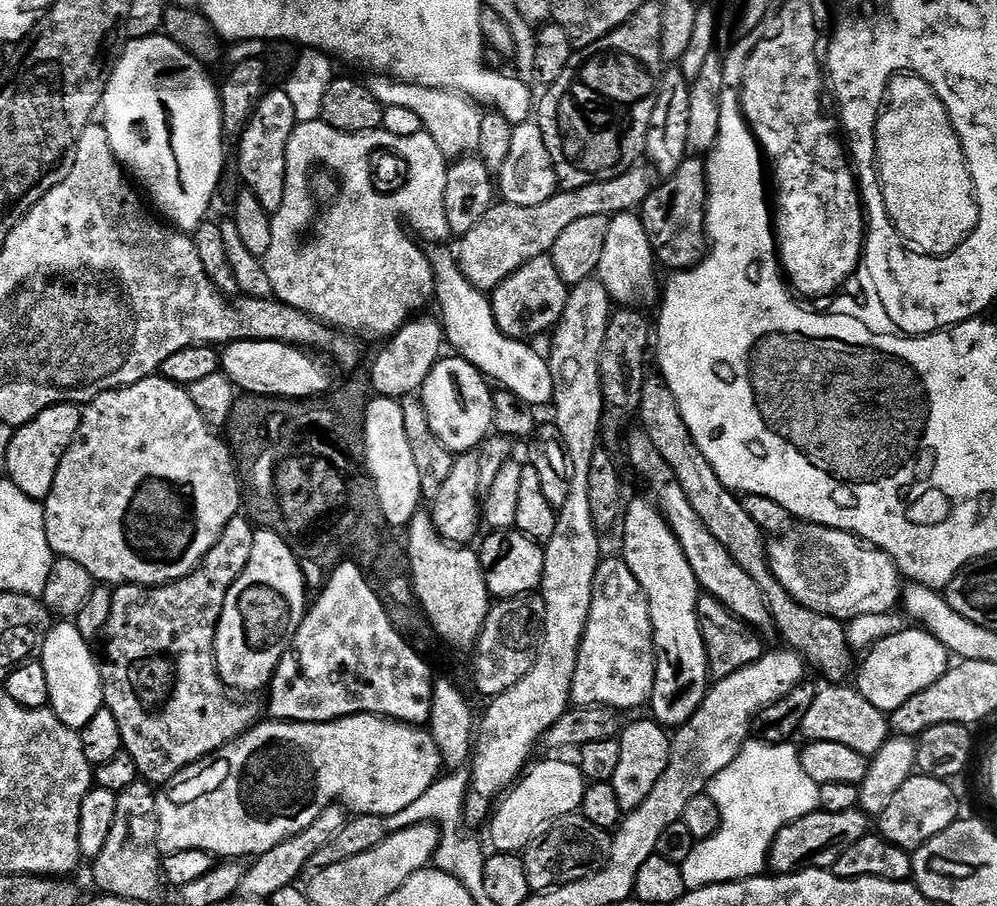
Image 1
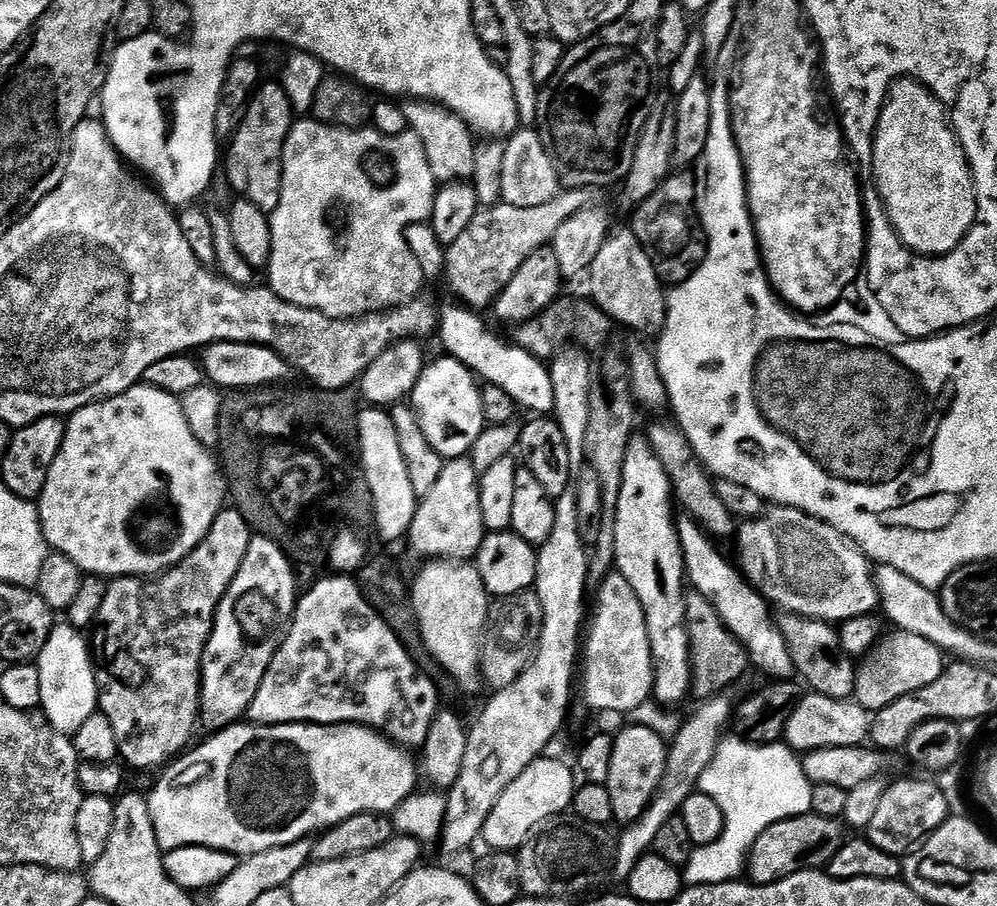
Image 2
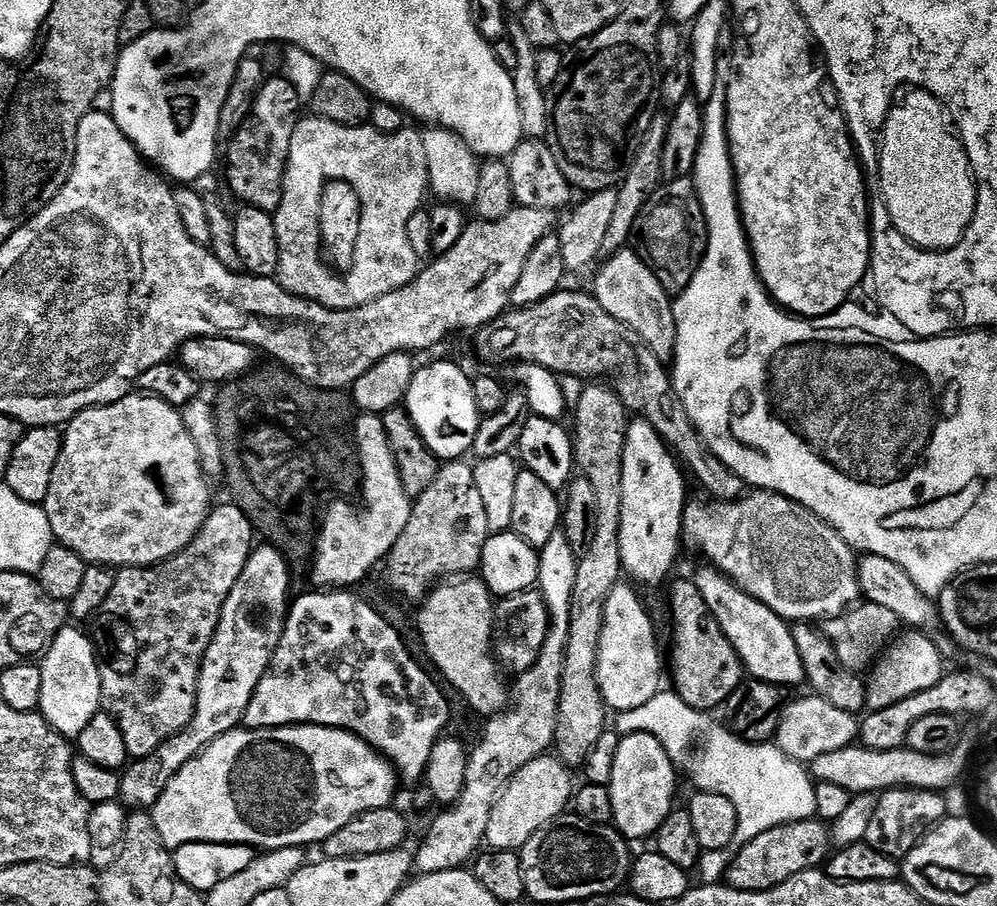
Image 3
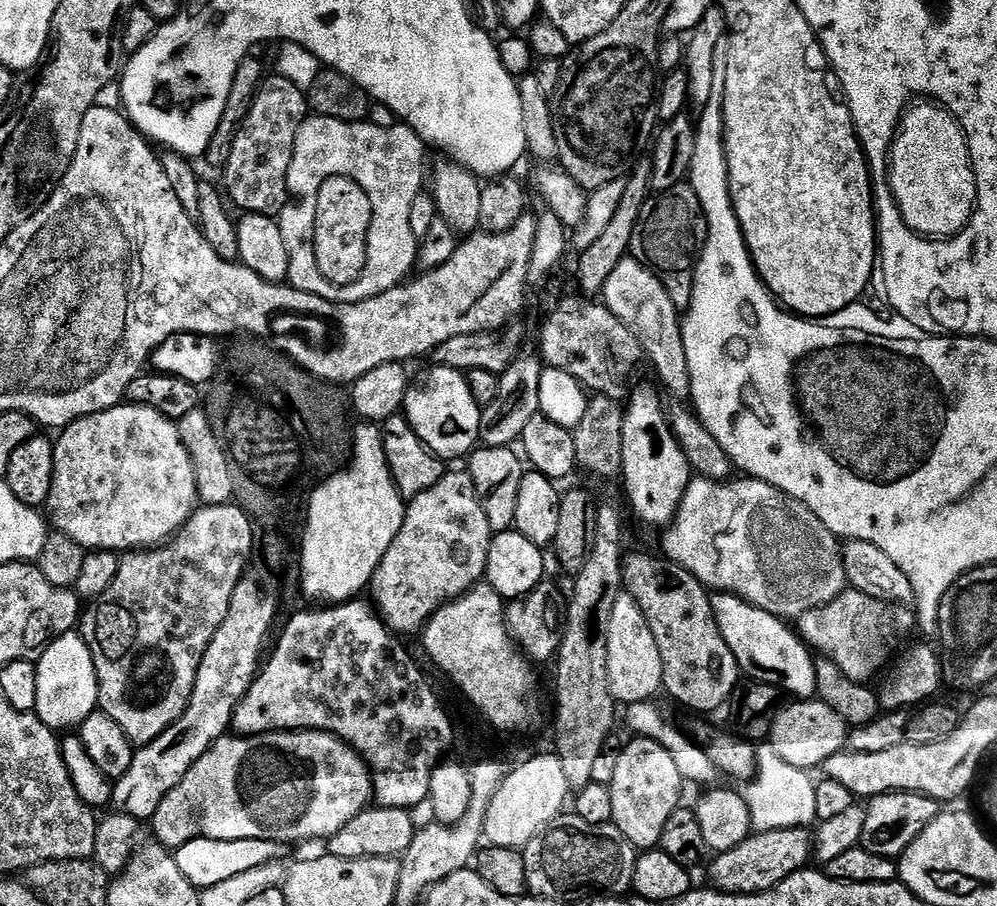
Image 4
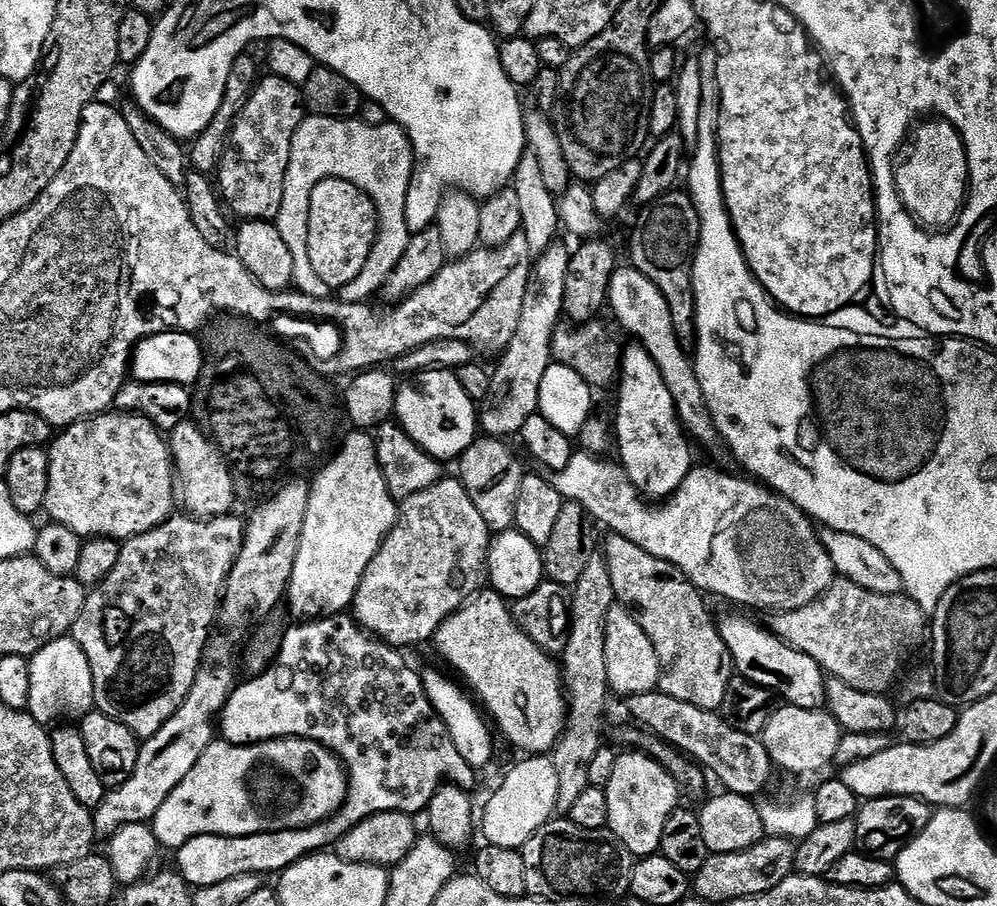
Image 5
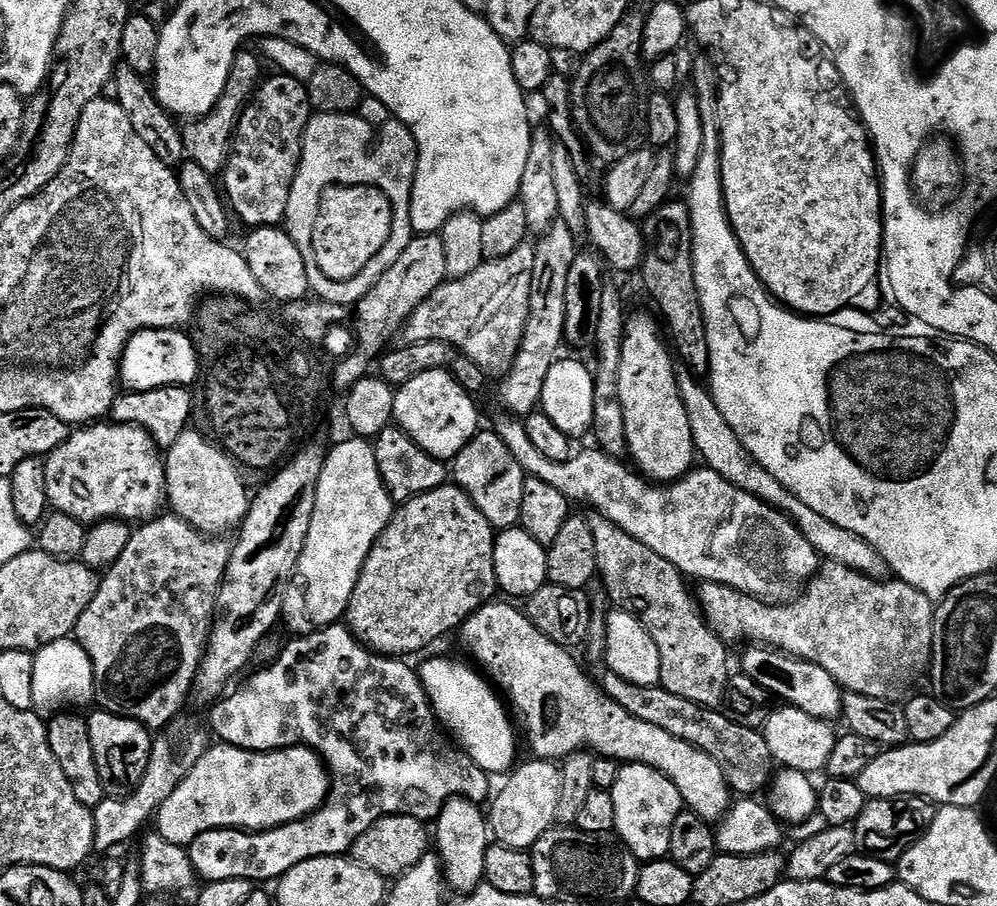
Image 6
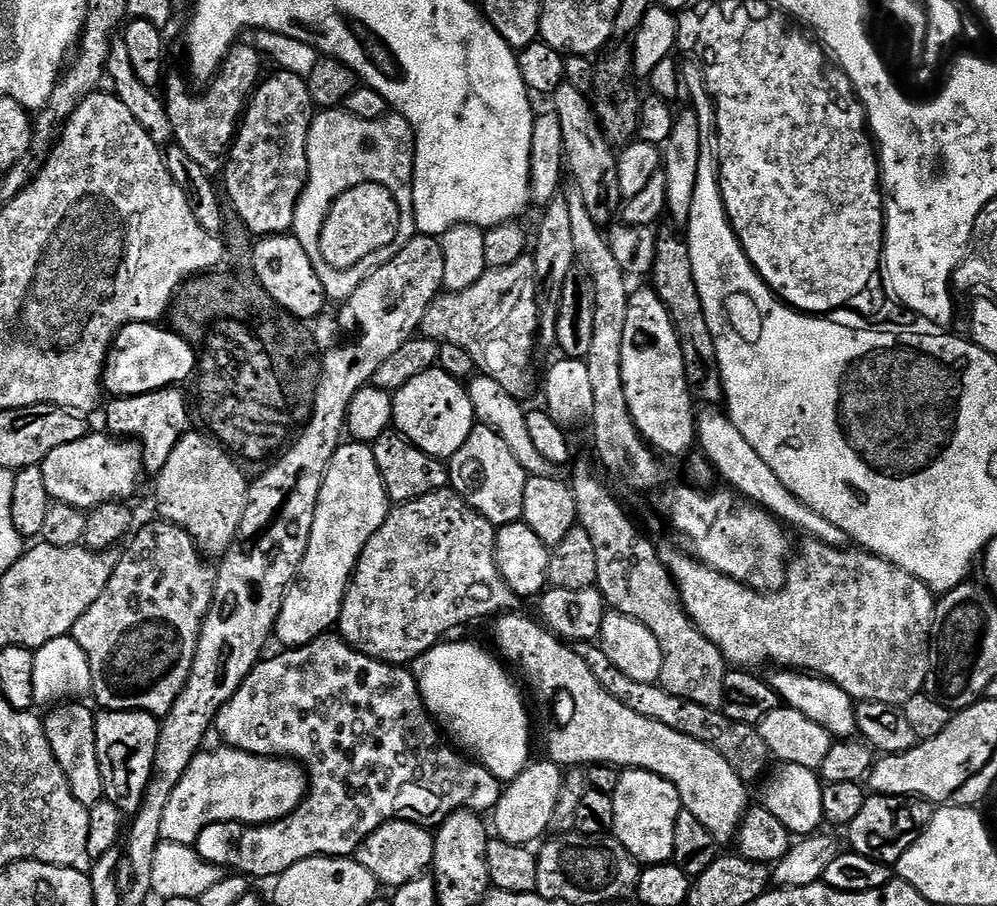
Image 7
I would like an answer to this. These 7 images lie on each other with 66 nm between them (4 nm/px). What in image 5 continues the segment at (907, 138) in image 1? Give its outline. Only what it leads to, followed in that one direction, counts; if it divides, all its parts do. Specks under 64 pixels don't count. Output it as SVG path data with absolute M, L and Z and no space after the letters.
M942 118L931 120L923 121L913 131L906 162L901 161L895 169L896 186L905 209L915 220L923 227L942 230L957 221L965 205L969 191L968 155L960 132L951 123Z

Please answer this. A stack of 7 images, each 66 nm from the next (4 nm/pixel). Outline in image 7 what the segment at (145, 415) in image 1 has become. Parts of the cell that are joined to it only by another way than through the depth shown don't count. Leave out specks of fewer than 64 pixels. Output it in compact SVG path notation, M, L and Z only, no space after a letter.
M111 434L83 436L78 442L66 442L39 465L42 478L46 478L46 490L56 504L68 504L72 508L91 510L111 500L131 501L140 476L145 475L144 451L131 438L117 438Z

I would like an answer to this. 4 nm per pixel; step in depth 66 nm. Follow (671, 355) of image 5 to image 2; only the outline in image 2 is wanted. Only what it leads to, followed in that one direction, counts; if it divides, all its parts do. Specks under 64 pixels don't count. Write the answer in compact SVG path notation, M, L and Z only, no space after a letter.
M631 230L613 231L602 250L598 250L598 258L594 258L590 269L591 276L591 299L617 325L625 324L636 332L663 332L668 313L666 288L635 233Z

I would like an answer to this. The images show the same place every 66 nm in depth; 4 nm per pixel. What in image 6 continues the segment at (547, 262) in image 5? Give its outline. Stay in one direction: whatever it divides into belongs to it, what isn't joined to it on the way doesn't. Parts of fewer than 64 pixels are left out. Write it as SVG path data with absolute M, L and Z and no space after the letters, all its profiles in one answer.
M557 218L556 221L554 221L545 231L544 233L541 233L539 235L538 242L535 241L534 244L534 250L535 250L535 256L534 256L534 270L531 272L531 286L530 286L530 306L527 310L527 322L524 323L523 328L523 338L520 339L520 344L516 350L516 355L513 357L513 360L511 364L509 365L508 371L510 371L504 378L504 380L500 384L500 388L498 390L498 398L501 402L501 404L510 412L511 415L524 418L528 415L531 415L532 412L534 412L537 409L537 406L541 403L542 398L542 392L543 392L543 386L544 382L546 380L546 376L548 376L548 372L550 372L551 366L557 361L560 352L558 352L559 348L563 347L563 341L564 341L564 328L565 328L565 310L566 310L566 279L567 275L570 274L570 267L573 266L574 258L576 255L578 255L578 248L576 248L576 234L566 226L566 222L564 222L562 219Z

